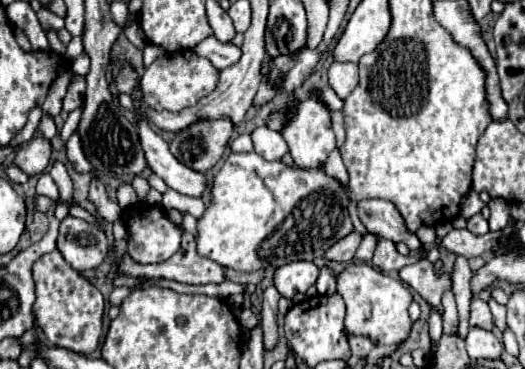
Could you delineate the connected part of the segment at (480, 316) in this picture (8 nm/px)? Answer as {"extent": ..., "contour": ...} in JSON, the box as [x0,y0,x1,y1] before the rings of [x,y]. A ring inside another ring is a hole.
{"extent":[469,297,493,329],"contour":[[[473,297],[471,299],[471,317],[469,317],[471,327],[481,327],[481,329],[491,329],[493,327],[493,317],[489,311],[487,301]]]}

